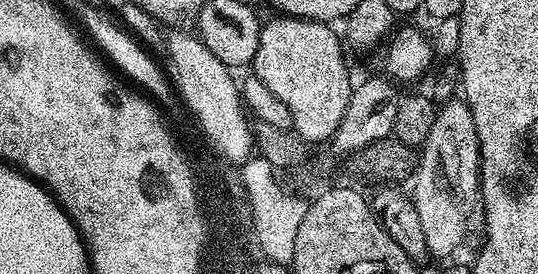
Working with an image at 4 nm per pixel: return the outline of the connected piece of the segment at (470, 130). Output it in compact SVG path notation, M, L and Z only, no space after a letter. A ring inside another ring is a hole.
M454 97L443 102L435 112L431 130L420 147L412 180L414 187L410 191L420 223L423 224L429 254L432 257L446 257L461 245L470 215L473 209L475 212L480 199L479 136L476 135L476 123L465 100Z

